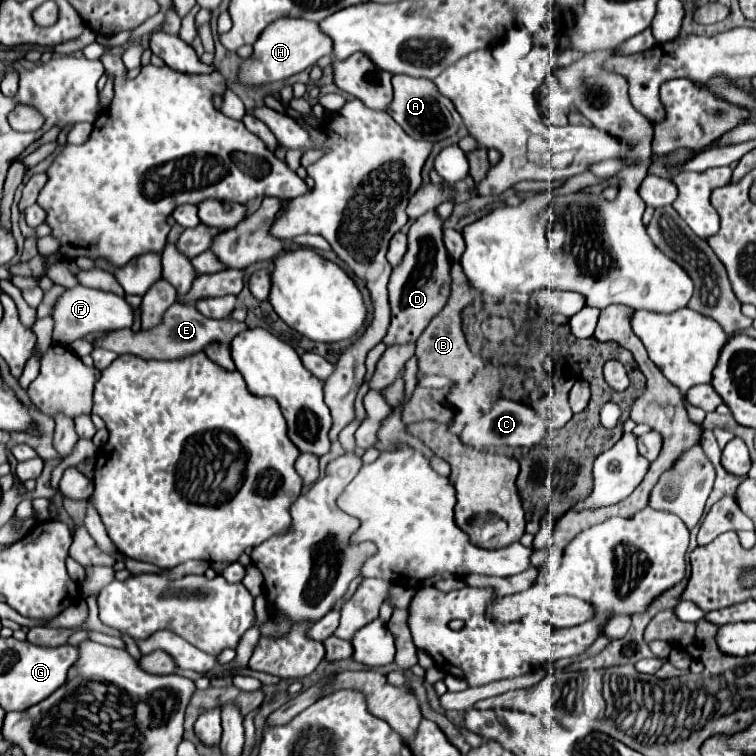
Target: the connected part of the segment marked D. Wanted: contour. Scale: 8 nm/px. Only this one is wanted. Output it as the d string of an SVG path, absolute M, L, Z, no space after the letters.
M426 213L418 217L408 231L408 251L404 261L392 269L388 293L390 293L390 311L392 323L384 337L384 343L390 345L406 345L420 337L426 321L430 321L436 313L442 311L444 303L450 297L450 257L442 243L442 219L436 213Z

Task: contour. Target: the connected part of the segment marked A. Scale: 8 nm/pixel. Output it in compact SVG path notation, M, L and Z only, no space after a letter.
M394 75L392 77L392 87L394 87L394 97L392 103L388 105L388 115L414 139L424 139L424 141L442 141L450 135L454 135L460 129L460 115L456 113L452 101L448 101L436 85L428 79L416 79L416 77L406 77L406 75Z

